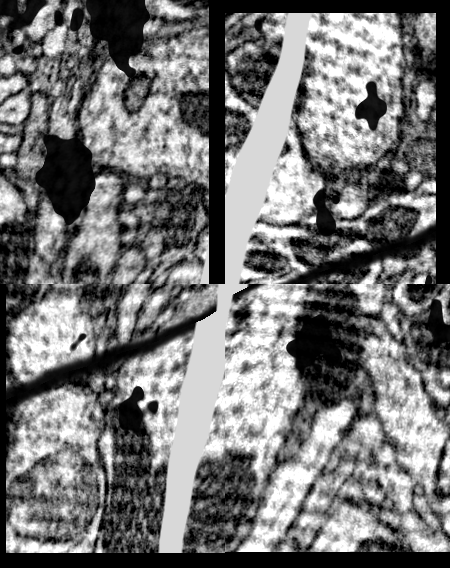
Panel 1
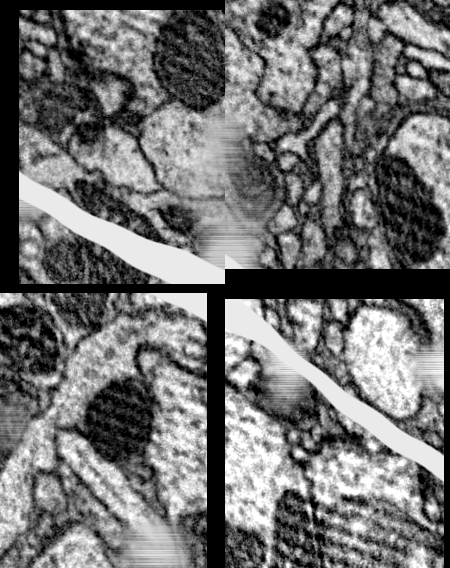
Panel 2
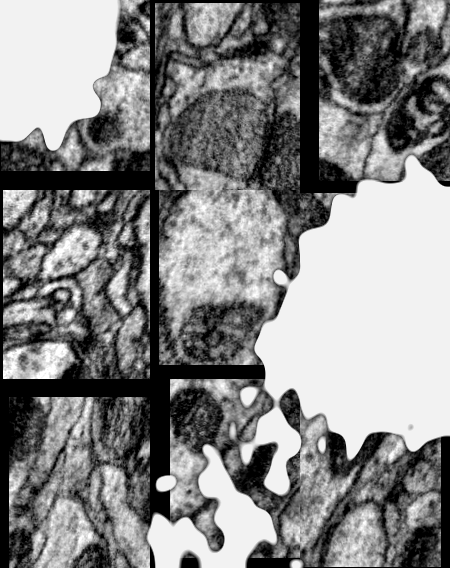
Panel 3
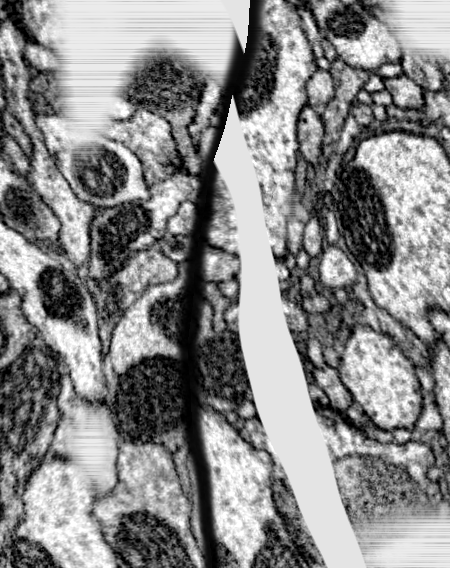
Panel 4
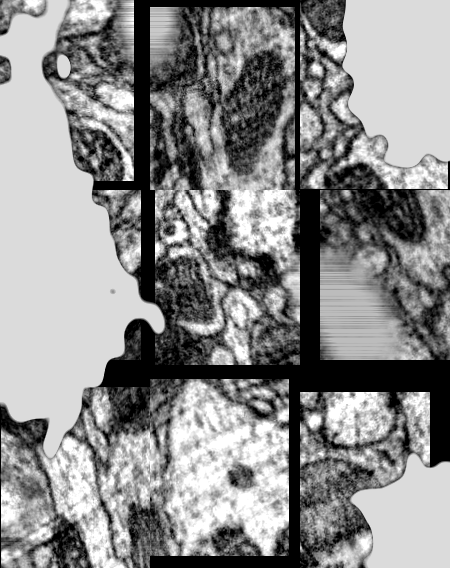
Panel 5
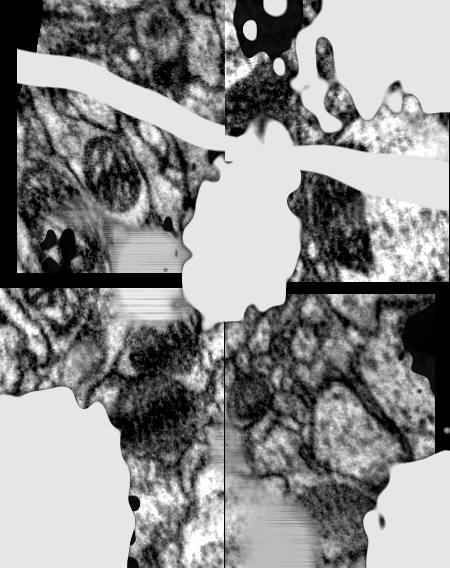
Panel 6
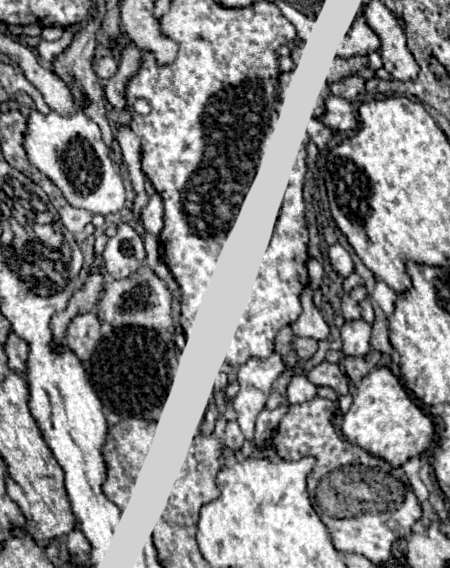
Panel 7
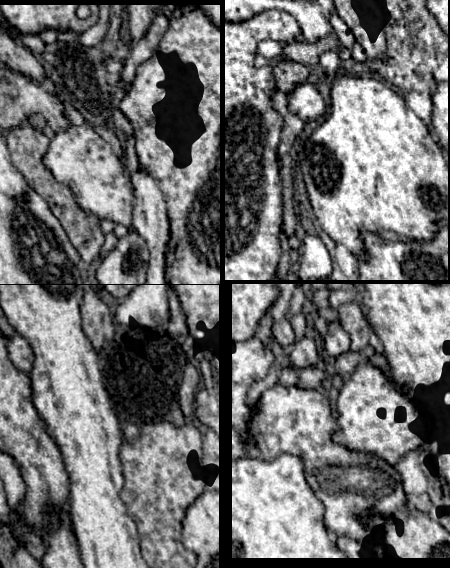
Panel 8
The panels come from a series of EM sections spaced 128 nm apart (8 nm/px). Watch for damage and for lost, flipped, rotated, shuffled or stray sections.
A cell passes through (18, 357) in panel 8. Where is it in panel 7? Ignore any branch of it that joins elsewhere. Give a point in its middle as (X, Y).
(18, 351)

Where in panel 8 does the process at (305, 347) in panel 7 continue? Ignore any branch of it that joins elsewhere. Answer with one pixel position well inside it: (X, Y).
(283, 331)

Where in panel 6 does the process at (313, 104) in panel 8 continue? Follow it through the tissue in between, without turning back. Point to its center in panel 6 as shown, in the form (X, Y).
(344, 100)

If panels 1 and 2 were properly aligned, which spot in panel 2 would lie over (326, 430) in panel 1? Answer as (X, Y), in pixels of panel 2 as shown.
(116, 484)

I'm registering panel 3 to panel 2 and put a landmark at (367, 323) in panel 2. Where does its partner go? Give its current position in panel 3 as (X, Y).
(366, 506)

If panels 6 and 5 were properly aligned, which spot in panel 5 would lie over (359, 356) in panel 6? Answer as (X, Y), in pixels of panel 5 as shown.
(416, 299)

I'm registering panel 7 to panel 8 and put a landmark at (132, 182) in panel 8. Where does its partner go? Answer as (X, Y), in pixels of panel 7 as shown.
(121, 169)

